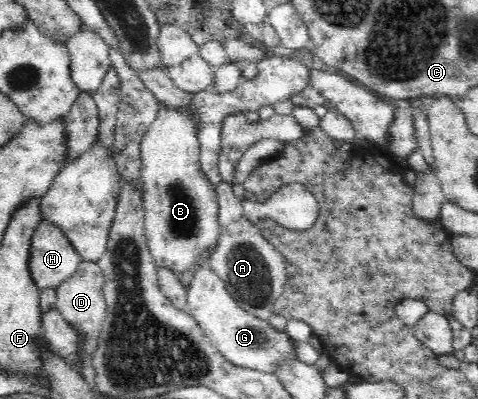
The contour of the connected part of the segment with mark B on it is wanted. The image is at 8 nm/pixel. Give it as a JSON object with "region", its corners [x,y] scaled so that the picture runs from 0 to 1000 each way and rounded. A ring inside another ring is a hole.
{"region":[[[387,261],[387,266],[341,266],[333,271],[333,281],[324,301],[316,308],[316,316],[301,331],[299,346],[295,346],[291,381],[297,406],[295,446],[299,454],[297,496],[299,521],[303,529],[301,541],[301,591],[314,634],[322,642],[326,664],[331,669],[345,669],[358,674],[368,689],[387,682],[397,672],[412,669],[412,677],[425,664],[408,664],[421,632],[429,632],[433,622],[450,617],[458,596],[458,559],[456,559],[456,491],[441,461],[441,454],[429,441],[418,416],[418,356],[414,343],[414,286],[410,286],[410,266],[406,261]]]}

